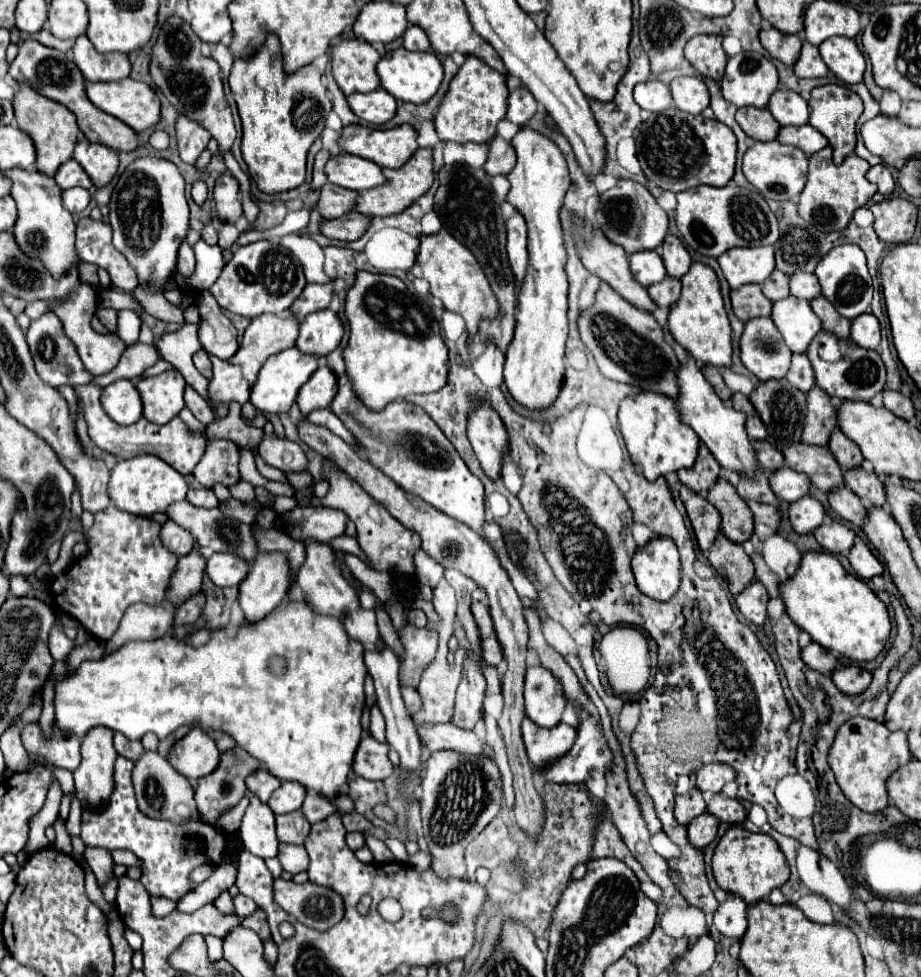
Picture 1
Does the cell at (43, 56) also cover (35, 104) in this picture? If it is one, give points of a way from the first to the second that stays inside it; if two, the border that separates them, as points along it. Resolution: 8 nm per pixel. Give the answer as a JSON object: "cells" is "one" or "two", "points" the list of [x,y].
{"cells":"two","points":[[16,85],[24,83],[26,86],[31,87],[32,90],[38,91],[39,95],[43,95],[44,98],[61,103],[74,115]]}

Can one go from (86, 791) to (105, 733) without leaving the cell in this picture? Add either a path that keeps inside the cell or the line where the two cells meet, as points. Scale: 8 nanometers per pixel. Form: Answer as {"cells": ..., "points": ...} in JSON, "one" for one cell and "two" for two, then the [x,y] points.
{"cells":"one","points":[[81,777],[90,763],[91,745]]}

